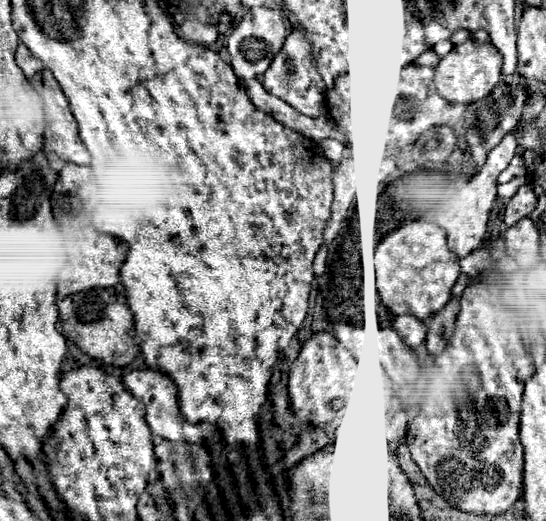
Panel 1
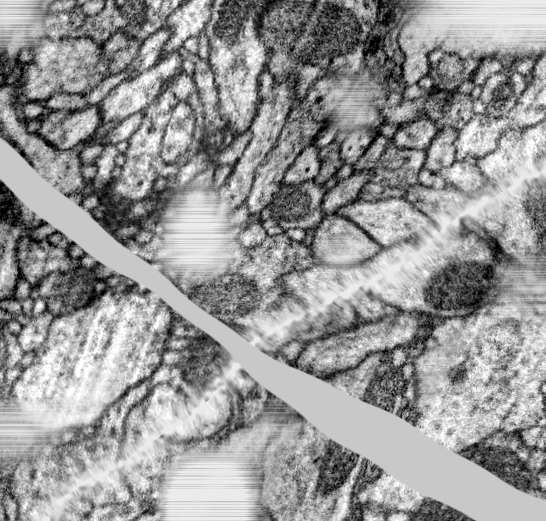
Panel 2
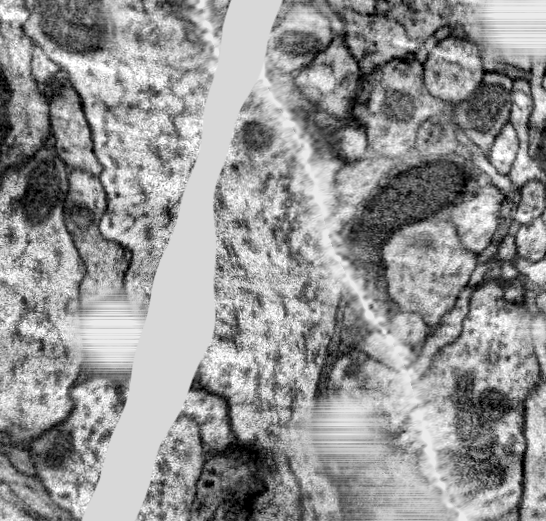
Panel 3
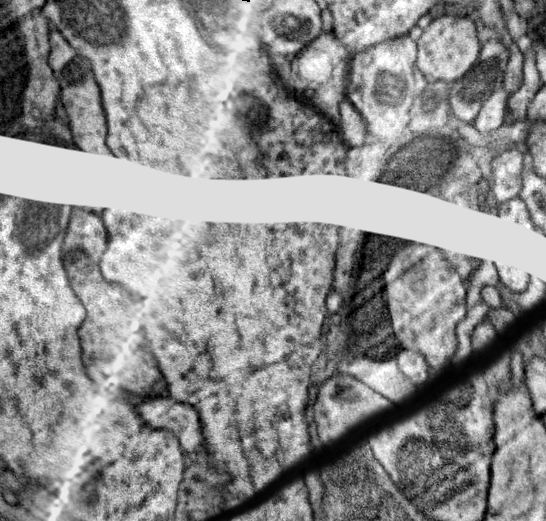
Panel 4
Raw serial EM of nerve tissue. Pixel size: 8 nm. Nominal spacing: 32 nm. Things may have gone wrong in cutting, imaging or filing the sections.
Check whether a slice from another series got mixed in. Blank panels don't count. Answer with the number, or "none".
2

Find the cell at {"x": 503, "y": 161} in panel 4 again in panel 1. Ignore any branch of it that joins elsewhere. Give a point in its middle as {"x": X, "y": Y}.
{"x": 523, "y": 202}

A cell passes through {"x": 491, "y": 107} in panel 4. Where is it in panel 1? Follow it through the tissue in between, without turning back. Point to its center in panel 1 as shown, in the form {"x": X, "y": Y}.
{"x": 465, "y": 216}

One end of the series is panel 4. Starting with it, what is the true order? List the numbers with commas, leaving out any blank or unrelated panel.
4, 3, 1

